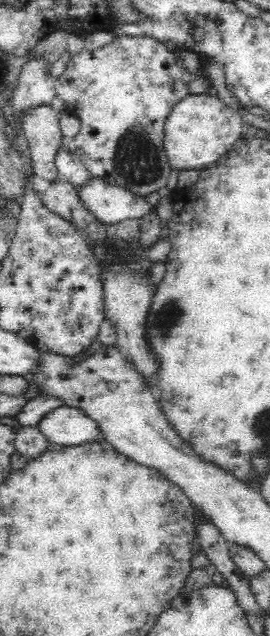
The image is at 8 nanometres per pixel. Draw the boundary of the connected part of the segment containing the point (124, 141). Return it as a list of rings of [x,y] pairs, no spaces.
[[[119,36],[95,51],[84,49],[71,56],[66,70],[55,81],[55,93],[81,122],[79,133],[66,143],[69,151],[84,163],[92,177],[124,187],[132,194],[145,197],[164,188],[173,168],[164,150],[163,125],[170,110],[189,95],[192,79],[190,71],[176,63],[164,42],[153,36]]]

